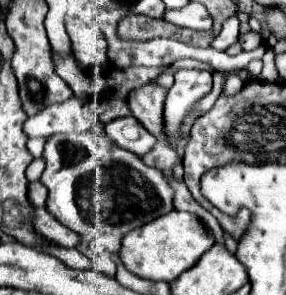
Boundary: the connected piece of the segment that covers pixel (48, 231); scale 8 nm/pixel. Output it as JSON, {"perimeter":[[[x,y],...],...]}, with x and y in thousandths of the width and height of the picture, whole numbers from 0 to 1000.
{"perimeter":[[[157,702],[122,715],[122,736],[108,742],[108,769],[143,810],[157,810],[171,824],[192,824],[206,837],[262,837],[269,817],[283,817],[269,790],[220,769],[185,729],[171,729]]]}

